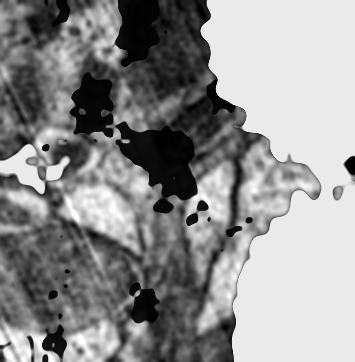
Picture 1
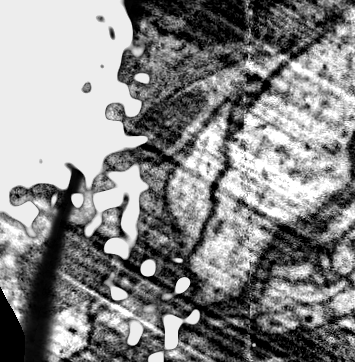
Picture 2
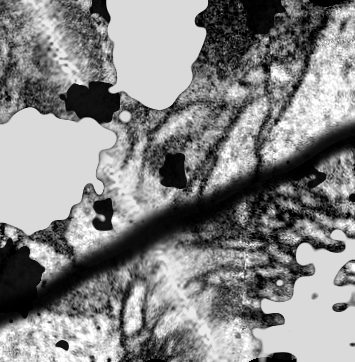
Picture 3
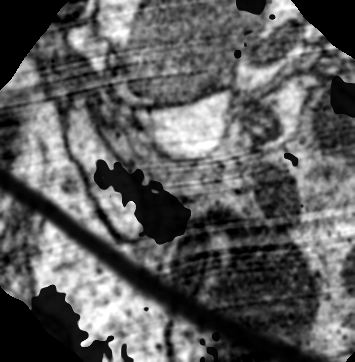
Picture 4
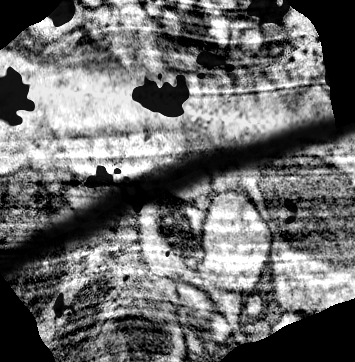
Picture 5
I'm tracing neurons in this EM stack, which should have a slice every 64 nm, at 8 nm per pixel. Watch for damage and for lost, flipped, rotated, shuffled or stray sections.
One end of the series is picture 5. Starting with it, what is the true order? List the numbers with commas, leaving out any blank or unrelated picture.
5, 3, 2, 1, 4

